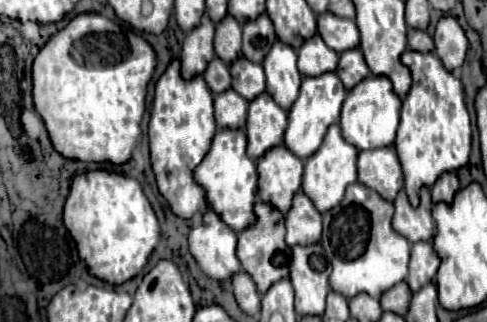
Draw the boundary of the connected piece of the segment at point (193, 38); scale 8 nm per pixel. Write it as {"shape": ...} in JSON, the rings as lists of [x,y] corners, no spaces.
{"shape":[[[209,16],[201,18],[201,24],[191,30],[181,46],[181,74],[185,80],[191,80],[195,76],[201,76],[213,60],[213,38],[215,38],[215,24],[209,20]]]}

